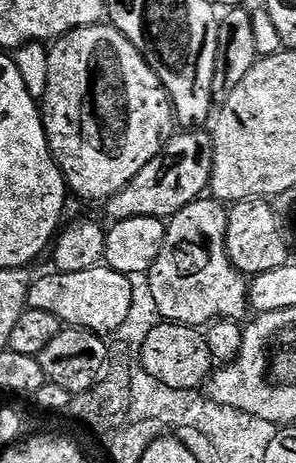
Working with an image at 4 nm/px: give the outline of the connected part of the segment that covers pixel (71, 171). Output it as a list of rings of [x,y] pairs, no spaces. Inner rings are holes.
[[[98,24],[95,26],[84,26],[78,30],[73,30],[70,34],[62,34],[49,46],[49,63],[47,64],[47,90],[45,97],[40,99],[39,109],[41,118],[45,122],[45,135],[49,141],[49,151],[53,153],[53,159],[57,161],[57,166],[61,173],[65,175],[65,184],[70,191],[73,190],[81,198],[101,198],[108,200],[117,194],[128,182],[147,168],[151,160],[164,148],[166,141],[173,137],[175,133],[175,119],[173,116],[173,105],[155,72],[147,64],[147,60],[127,40],[113,27],[112,24]]]

